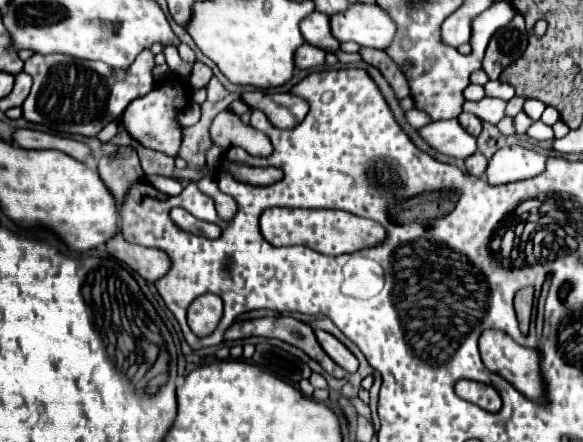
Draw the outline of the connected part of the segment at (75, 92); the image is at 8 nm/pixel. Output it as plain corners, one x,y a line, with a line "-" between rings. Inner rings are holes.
143,50
129,70
111,70
103,62
77,60
63,54
33,56
25,62
25,72
33,78
33,88
23,102
23,118
35,124
45,124
59,134
97,136
99,130
117,120
127,104
139,96
145,96
153,86
155,54

